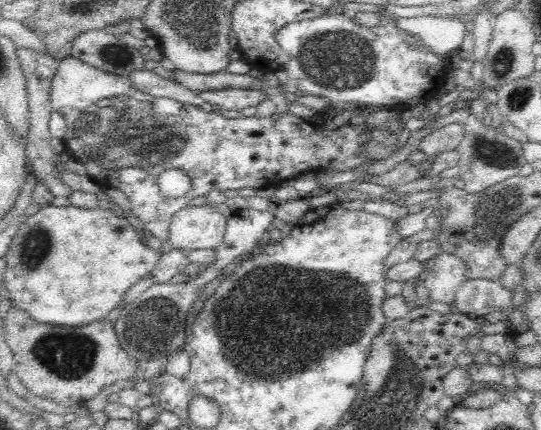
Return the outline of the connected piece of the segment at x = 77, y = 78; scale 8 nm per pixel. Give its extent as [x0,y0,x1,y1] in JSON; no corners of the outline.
[50,55,373,241]

